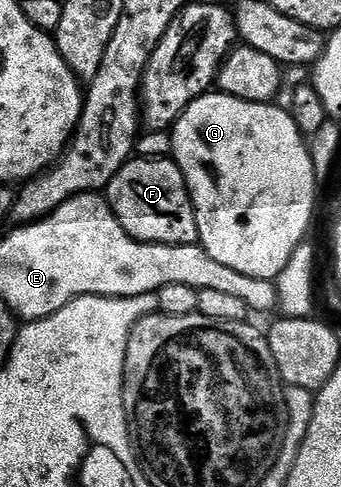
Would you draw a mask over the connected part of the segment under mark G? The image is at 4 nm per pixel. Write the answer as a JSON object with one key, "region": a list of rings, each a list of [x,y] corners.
{"region":[[[209,91],[204,96],[198,98],[194,103],[190,103],[184,114],[178,118],[172,134],[172,152],[176,166],[182,171],[182,175],[188,184],[188,193],[192,196],[192,209],[196,213],[196,226],[200,236],[199,244],[203,245],[206,251],[210,251],[210,256],[218,259],[226,267],[231,267],[234,271],[242,271],[242,275],[250,275],[254,279],[266,279],[275,281],[280,272],[290,263],[290,255],[299,245],[305,244],[308,228],[312,225],[312,212],[316,209],[316,177],[318,171],[312,162],[310,145],[305,134],[294,123],[291,112],[287,108],[279,109],[279,104],[250,103],[237,97],[231,97],[219,91]]]}

